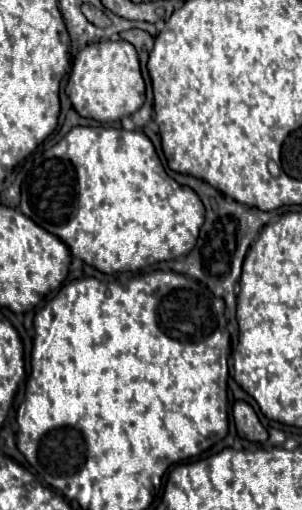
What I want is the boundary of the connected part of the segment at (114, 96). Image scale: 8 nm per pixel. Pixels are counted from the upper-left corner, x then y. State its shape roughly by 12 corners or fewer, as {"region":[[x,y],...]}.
{"region":[[135,48],[79,50],[67,96],[79,116],[117,122],[145,102]]}

